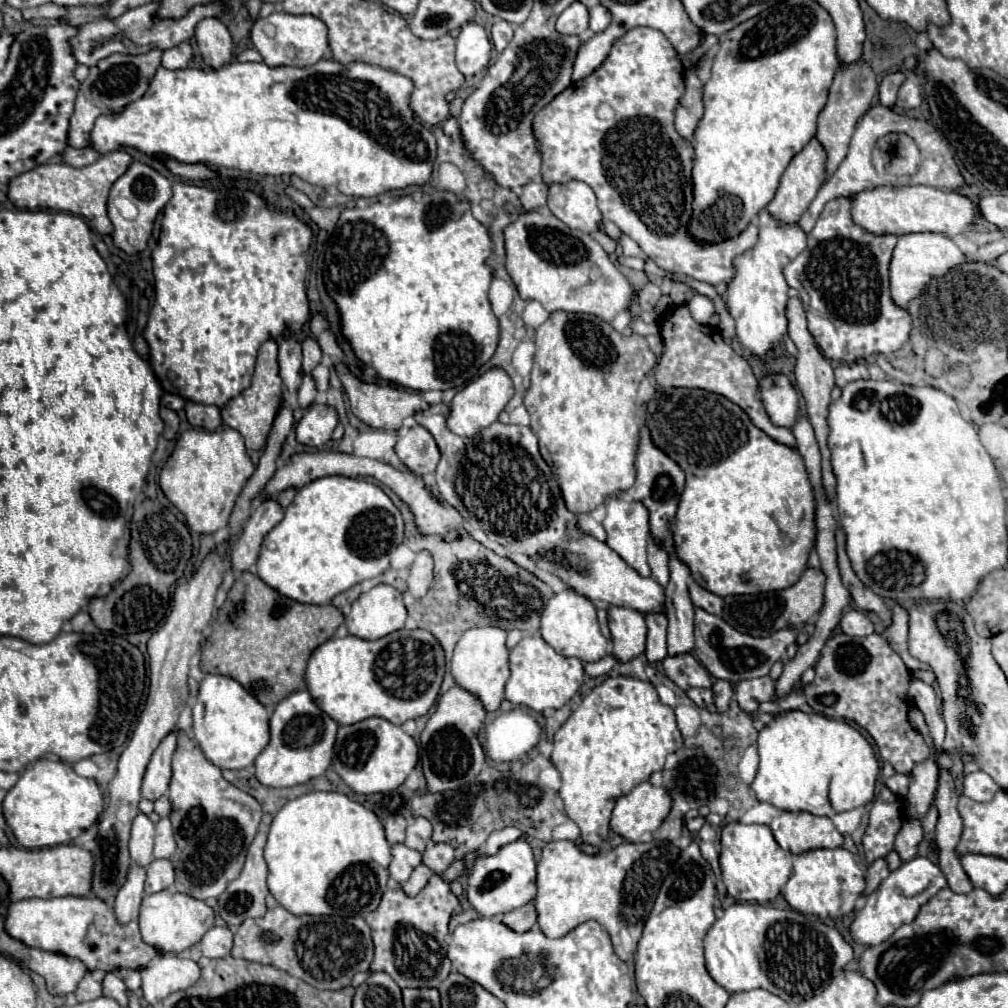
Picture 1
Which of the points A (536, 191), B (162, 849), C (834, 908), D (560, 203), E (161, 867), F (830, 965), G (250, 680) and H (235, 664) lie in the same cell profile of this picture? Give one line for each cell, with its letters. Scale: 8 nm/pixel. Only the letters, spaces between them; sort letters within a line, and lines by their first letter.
A
B
C
D
E
F
G H

